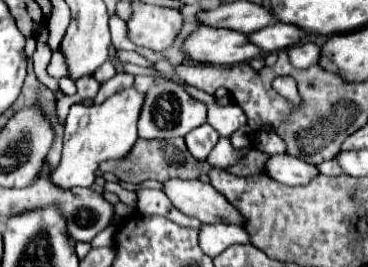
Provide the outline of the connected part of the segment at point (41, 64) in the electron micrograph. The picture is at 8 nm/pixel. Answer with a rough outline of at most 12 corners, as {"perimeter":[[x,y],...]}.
{"perimeter":[[49,28],[36,34],[33,67],[36,76],[52,92],[60,90],[58,81],[47,75],[52,52],[47,45]]}

